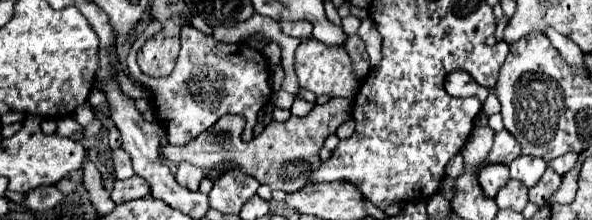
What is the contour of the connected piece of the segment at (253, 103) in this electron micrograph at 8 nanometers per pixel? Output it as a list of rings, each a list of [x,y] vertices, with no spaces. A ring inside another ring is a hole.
[[[155,19],[149,21],[149,25],[145,27],[145,31],[135,39],[129,55],[127,55],[127,69],[129,69],[129,75],[133,81],[137,81],[139,85],[147,87],[151,93],[153,93],[153,99],[151,105],[155,109],[155,117],[157,121],[165,127],[167,131],[167,139],[171,145],[185,145],[187,141],[191,141],[193,137],[197,137],[201,131],[209,129],[211,125],[215,125],[223,115],[229,115],[229,113],[235,113],[235,115],[241,115],[245,117],[245,129],[243,129],[243,139],[245,141],[251,141],[253,137],[253,127],[257,125],[257,113],[269,103],[271,99],[271,87],[269,87],[269,66],[266,63],[264,56],[261,53],[253,53],[250,49],[250,54],[253,57],[245,57],[243,54],[243,45],[241,43],[219,43],[215,41],[211,35],[195,29],[193,25],[185,25],[181,27],[181,51],[179,51],[179,57],[177,57],[177,63],[175,63],[175,69],[171,75],[167,77],[159,77],[159,79],[153,79],[153,77],[147,77],[139,65],[137,65],[137,51],[143,47],[143,43],[153,37],[155,33],[159,33],[163,29],[163,25]]]

